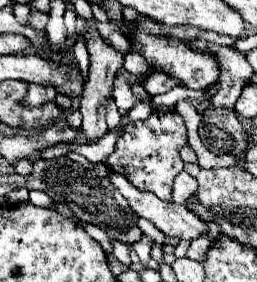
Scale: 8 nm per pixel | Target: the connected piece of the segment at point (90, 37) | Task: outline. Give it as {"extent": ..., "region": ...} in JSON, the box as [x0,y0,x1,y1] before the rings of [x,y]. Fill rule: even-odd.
{"extent":[79,21,125,143],"region":[[[89,21],[83,29],[83,39],[87,43],[87,51],[89,51],[89,75],[85,79],[85,91],[81,97],[81,105],[79,111],[83,115],[83,125],[81,125],[81,133],[85,137],[87,143],[99,141],[101,137],[107,135],[107,123],[105,123],[105,109],[109,105],[109,101],[113,99],[113,79],[117,69],[123,67],[125,61],[125,53],[117,51],[115,47],[109,45],[109,41],[101,35],[101,31],[97,29],[97,23]]]}

